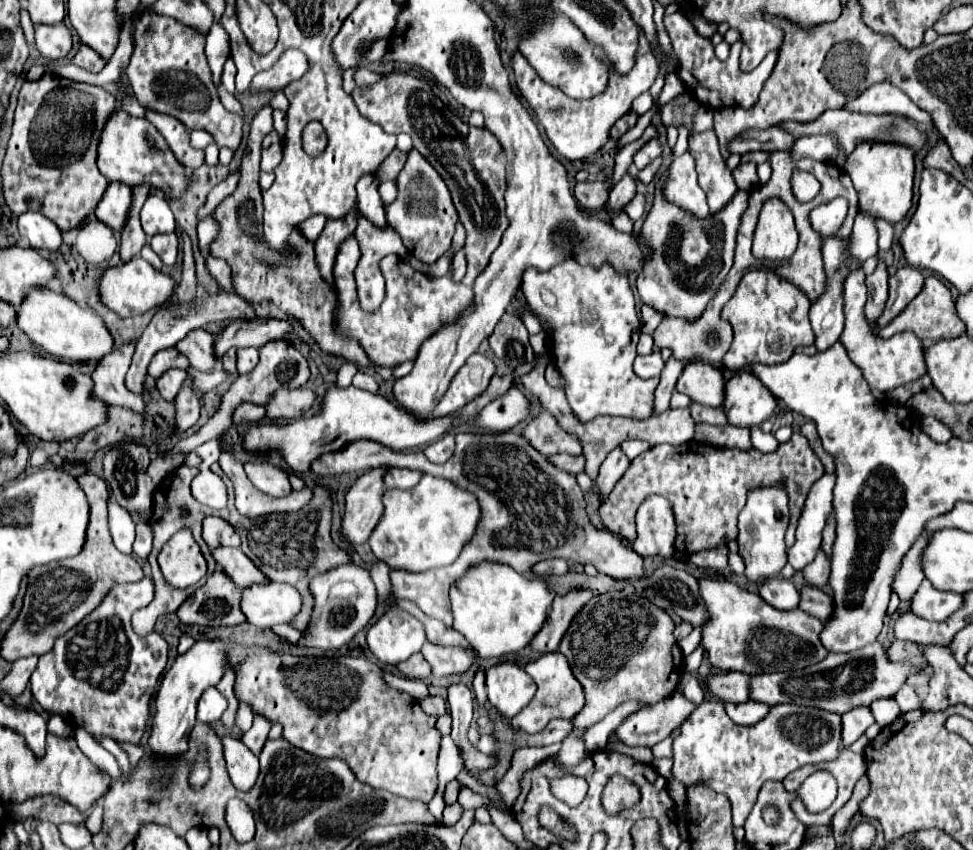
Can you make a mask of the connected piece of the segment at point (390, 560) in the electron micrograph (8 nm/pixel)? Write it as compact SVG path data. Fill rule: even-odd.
M423 475L421 481L407 491L387 489L383 495L383 505L383 517L369 539L371 551L379 561L387 563L389 569L403 569L409 573L423 573L453 563L459 557L465 541L469 541L469 537L473 535L475 525L479 521L479 505L473 493L465 493L463 489L457 489L451 481L431 475Z

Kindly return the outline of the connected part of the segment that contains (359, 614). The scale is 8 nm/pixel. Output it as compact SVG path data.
M349 563L313 577L309 583L309 591L313 595L313 613L307 629L303 629L301 639L295 643L301 649L341 649L355 637L359 629L367 625L377 605L375 585L367 569Z

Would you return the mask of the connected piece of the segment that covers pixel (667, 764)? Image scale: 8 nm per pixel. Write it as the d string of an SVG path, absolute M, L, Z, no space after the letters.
M653 759L653 763L651 763L665 779L673 779L673 775L671 775L671 767L673 767L673 761L671 759Z

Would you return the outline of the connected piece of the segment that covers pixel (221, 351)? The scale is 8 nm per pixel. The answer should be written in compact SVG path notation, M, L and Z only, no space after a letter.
M237 319L225 325L219 335L215 335L213 355L219 361L229 349L241 349L241 347L261 349L261 345L265 345L265 341L273 341L273 337L285 339L289 331L291 325L279 319L255 319L255 321Z

